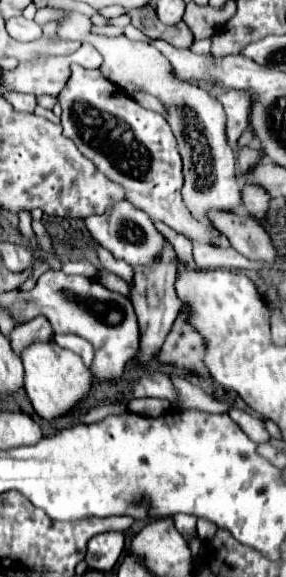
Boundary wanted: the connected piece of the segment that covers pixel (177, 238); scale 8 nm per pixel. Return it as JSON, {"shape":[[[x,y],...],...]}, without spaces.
{"shape":[[[155,221],[155,227],[157,227],[157,229],[171,241],[171,245],[175,247],[175,253],[177,253],[179,259],[185,263],[185,267],[189,267],[189,269],[201,269],[201,267],[195,265],[193,255],[191,255],[191,243],[189,243],[183,235],[175,233],[171,227],[167,227],[167,225],[159,223],[159,221]]]}

